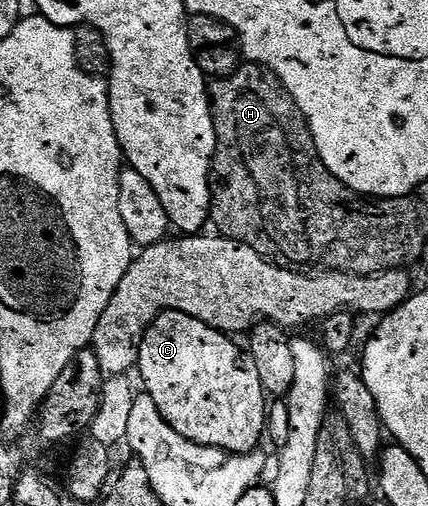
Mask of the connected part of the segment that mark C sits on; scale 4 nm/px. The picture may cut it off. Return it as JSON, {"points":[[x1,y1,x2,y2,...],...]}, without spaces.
{"points":[[162,311,160,317,145,330,145,336,141,338,141,346,137,348,136,370,141,371,141,379,145,382,144,394,149,395,151,401,155,401,155,405,167,421,167,425,171,425,171,429,175,429,175,433,179,433,179,437,187,437,187,441,195,441,204,447,218,447,219,450,227,451,231,455,246,455,247,452,256,451,262,446,261,434,265,431,265,399,267,400,267,393,259,381,259,373,255,370,255,361,249,355,248,350,241,348,240,351,229,339,232,338,226,332,216,331,214,327,208,327,206,323,191,317,187,313]]}

